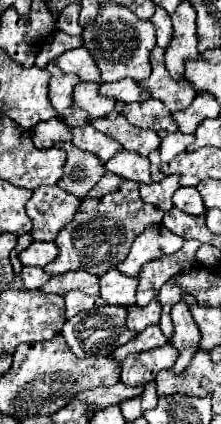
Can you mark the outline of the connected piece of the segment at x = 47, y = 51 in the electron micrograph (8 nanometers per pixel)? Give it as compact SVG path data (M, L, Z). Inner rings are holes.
M54 31L52 37L48 37L44 41L44 45L40 47L40 53L36 57L36 65L38 67L46 67L48 61L54 61L58 55L62 55L64 51L68 49L74 49L74 47L80 47L82 45L82 37L70 37L70 35L64 35L64 31Z

